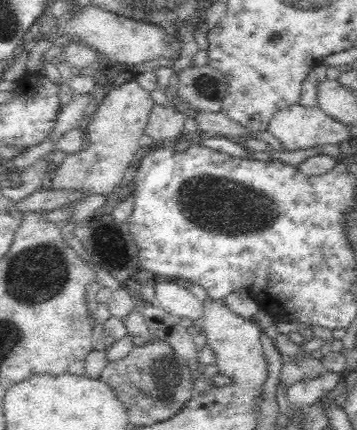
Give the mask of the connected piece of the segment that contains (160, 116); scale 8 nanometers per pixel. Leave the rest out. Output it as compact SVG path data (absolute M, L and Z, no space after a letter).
M155 105L145 127L145 135L149 135L155 143L163 141L163 145L171 145L185 131L185 121L187 121L185 113L177 113L171 107Z

